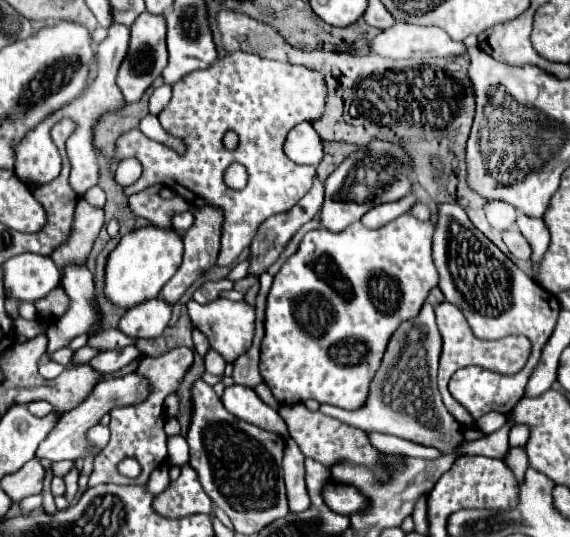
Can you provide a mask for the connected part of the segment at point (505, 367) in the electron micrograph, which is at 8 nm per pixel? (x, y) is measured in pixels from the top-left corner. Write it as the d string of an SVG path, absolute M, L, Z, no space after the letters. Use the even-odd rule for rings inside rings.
M443 301L435 307L435 315L437 315L437 327L441 331L443 337L443 349L441 349L441 359L439 359L439 391L443 397L443 403L447 407L447 411L455 417L455 421L461 427L473 427L473 421L467 417L467 411L463 409L463 405L459 405L448 391L449 379L451 375L459 369L459 367L467 367L467 365L478 365L485 369L511 375L518 373L524 366L530 355L531 343L527 341L527 337L503 337L501 341L481 341L475 339L475 335L471 333L463 313L449 301Z

